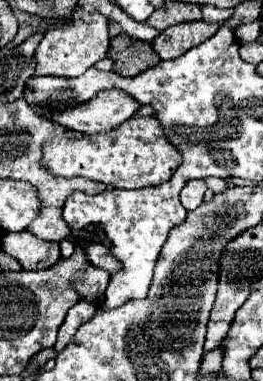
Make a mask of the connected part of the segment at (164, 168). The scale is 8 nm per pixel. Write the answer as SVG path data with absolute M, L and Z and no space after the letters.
M153 116L145 118L129 118L123 122L117 130L111 130L109 134L81 134L81 138L65 138L65 140L49 140L45 144L45 168L49 168L57 176L85 176L97 182L113 184L115 188L145 188L155 186L171 178L173 170L181 164L181 154L177 154L177 148L165 138L161 124Z

